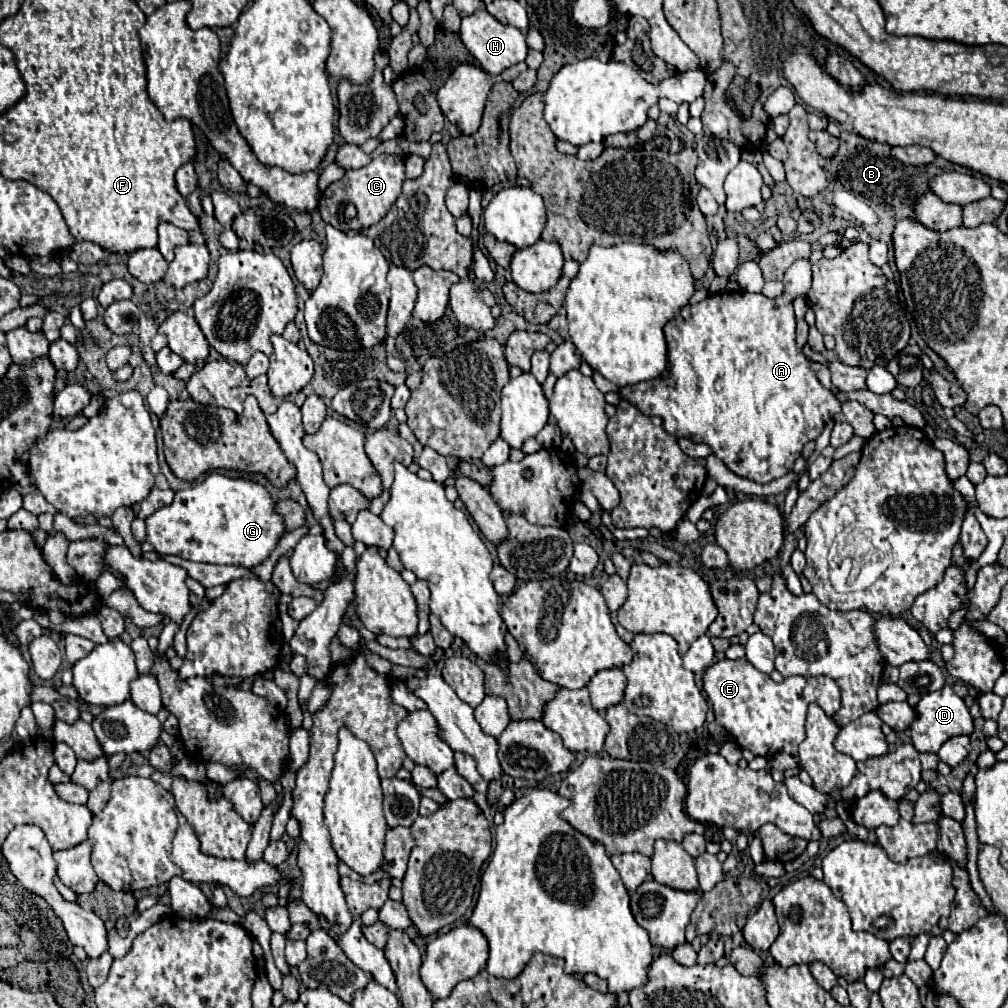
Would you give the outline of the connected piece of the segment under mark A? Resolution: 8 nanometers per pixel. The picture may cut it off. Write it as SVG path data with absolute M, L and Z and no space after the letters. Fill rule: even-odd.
M797 260L789 266L782 281L786 284L783 294L777 298L737 290L731 294L721 292L707 296L695 306L683 306L681 312L665 326L669 346L667 354L671 362L669 376L619 388L619 394L627 402L635 404L643 414L659 416L669 434L709 444L715 456L731 472L759 484L769 484L771 480L787 474L801 456L803 446L809 440L815 440L825 422L841 410L837 396L821 386L811 372L807 358L795 344L793 300L797 296L805 296L811 288L811 262Z

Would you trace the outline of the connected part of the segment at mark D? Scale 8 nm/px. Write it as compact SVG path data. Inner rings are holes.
M943 686L941 690L921 698L921 702L917 704L917 714L919 718L911 724L911 740L919 752L937 752L949 738L961 734L969 736L973 732L973 716L967 704L951 690L951 686Z

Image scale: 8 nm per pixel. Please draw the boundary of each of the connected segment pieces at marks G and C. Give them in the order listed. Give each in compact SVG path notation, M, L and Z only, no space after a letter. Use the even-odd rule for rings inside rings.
M217 472L207 474L201 482L185 490L177 490L171 504L145 518L145 526L147 540L157 554L243 568L253 568L267 560L285 534L283 518L275 512L275 502L261 484L243 478L227 478Z
M381 154L371 160L371 164L359 168L359 170L347 170L345 176L337 182L333 182L319 200L319 214L325 222L329 222L333 228L347 232L347 228L369 228L371 224L377 224L387 210L395 204L395 200L401 194L401 184L405 180L405 162L403 156L397 154ZM349 206L357 210L355 220L349 218Z

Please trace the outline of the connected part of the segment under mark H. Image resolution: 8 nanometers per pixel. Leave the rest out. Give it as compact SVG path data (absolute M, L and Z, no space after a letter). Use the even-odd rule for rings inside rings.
M475 10L469 16L461 18L461 42L465 48L473 54L473 58L481 64L481 68L489 74L501 74L513 64L519 64L527 56L527 44L525 36L515 26L505 26L499 20L495 20L487 10Z

